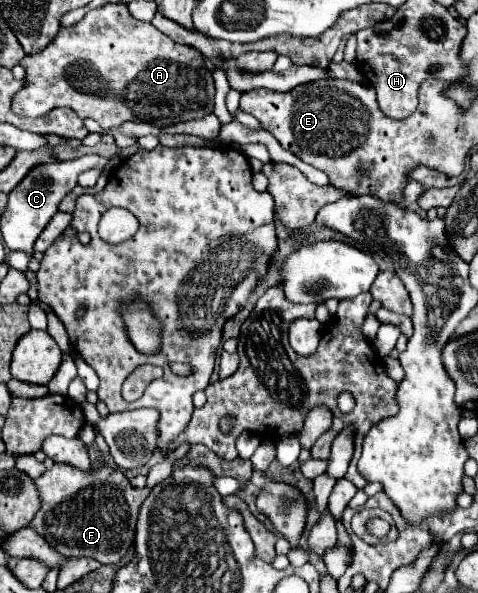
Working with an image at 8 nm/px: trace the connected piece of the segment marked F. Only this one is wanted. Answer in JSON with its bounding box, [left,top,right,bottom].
[30,464,150,564]

